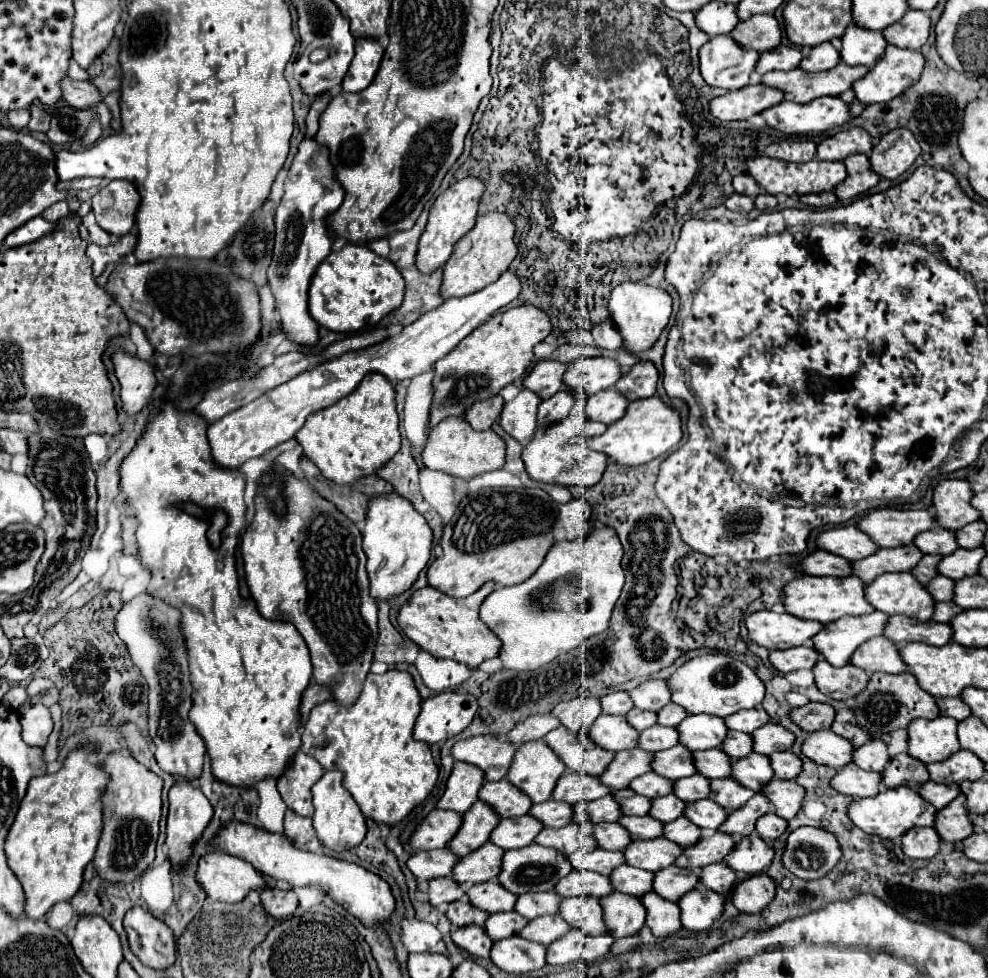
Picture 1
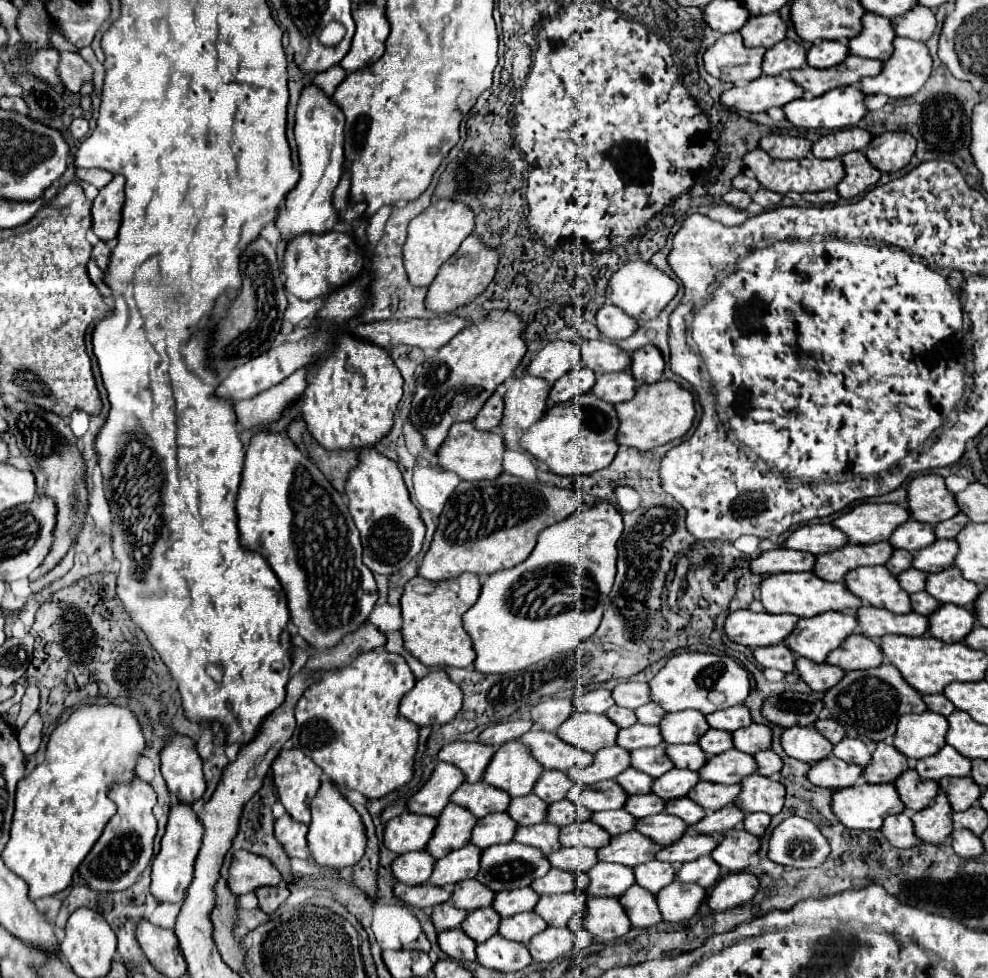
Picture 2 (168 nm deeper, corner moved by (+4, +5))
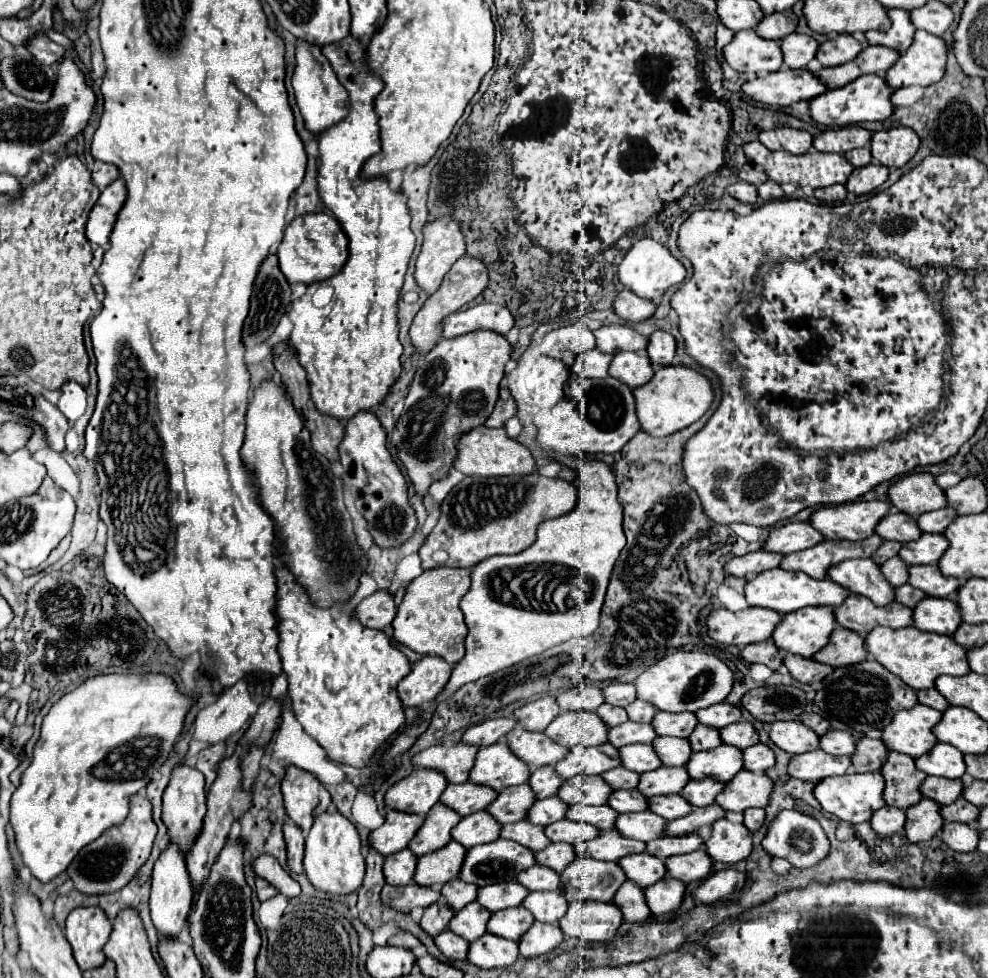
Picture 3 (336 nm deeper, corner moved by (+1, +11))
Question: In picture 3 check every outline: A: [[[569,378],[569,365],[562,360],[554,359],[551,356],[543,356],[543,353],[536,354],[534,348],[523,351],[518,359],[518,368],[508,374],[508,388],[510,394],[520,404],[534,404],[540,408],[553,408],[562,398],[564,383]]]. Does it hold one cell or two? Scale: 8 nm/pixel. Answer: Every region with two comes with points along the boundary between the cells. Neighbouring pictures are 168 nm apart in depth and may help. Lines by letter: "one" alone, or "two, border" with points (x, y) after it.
A: one

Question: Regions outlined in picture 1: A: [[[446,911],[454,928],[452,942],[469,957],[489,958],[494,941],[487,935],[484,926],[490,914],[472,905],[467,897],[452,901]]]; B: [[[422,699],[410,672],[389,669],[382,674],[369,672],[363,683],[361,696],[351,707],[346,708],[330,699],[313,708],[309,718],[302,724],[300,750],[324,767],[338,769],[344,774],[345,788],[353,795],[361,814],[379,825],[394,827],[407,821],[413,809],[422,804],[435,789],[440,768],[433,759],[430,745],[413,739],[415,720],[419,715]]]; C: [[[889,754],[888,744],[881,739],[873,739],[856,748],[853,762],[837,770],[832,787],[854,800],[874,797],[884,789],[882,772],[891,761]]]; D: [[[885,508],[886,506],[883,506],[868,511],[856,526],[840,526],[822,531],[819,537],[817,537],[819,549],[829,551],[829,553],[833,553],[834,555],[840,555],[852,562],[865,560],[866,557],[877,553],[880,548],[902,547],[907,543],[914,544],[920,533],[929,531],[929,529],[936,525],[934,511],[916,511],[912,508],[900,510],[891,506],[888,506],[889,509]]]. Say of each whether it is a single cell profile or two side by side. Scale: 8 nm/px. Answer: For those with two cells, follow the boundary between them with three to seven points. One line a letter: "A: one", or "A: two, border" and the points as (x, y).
A: two, border (483, 926), (471, 923), (454, 928)
B: one
C: two, border (852, 762), (865, 770), (881, 773)
D: two, border (856, 526), (868, 536), (879, 548)

